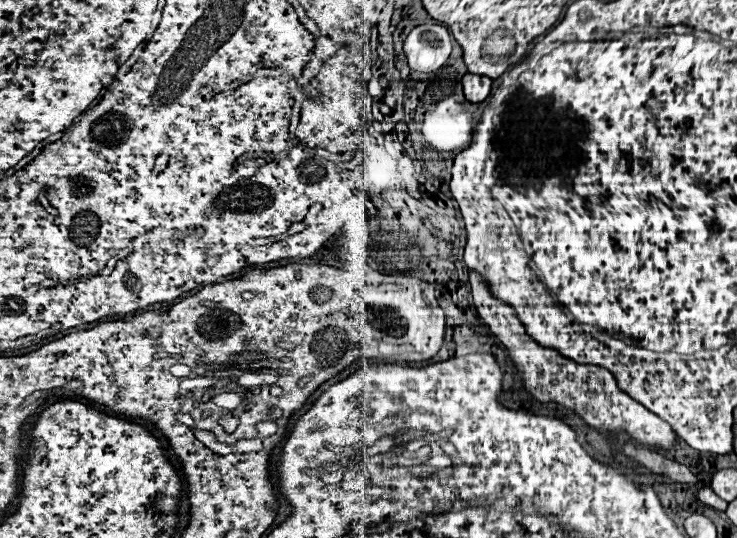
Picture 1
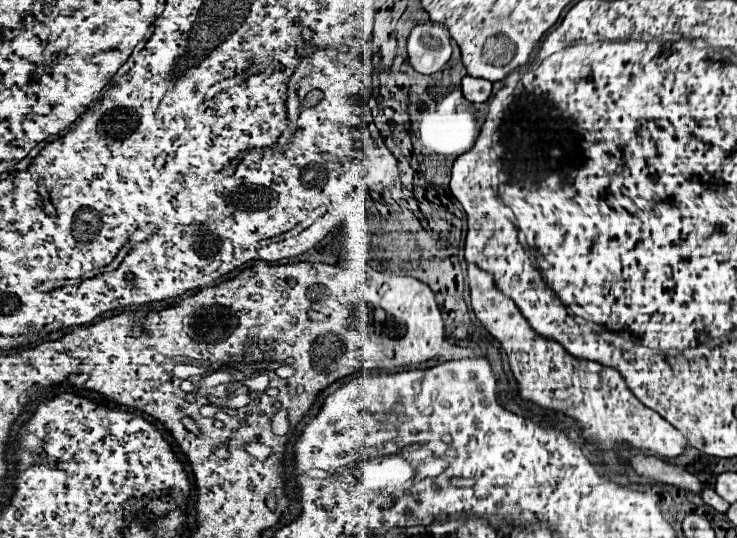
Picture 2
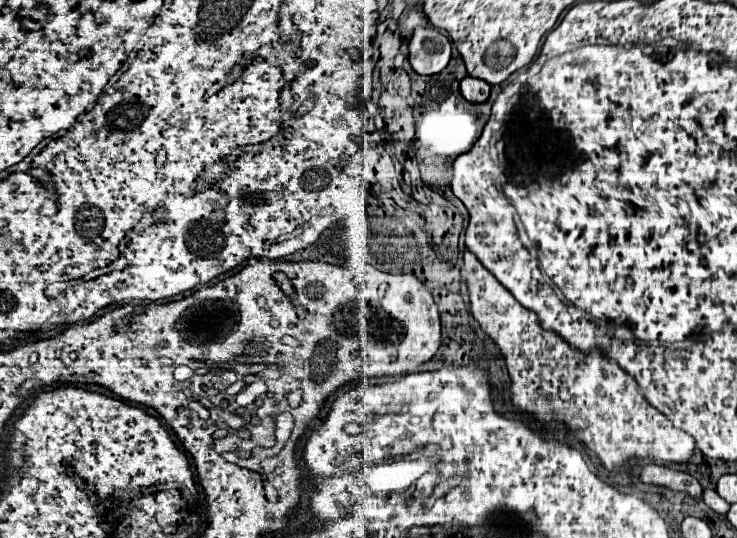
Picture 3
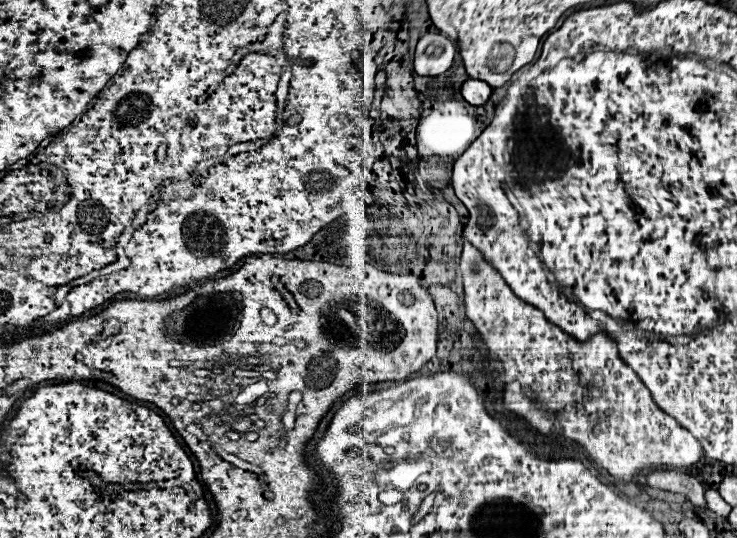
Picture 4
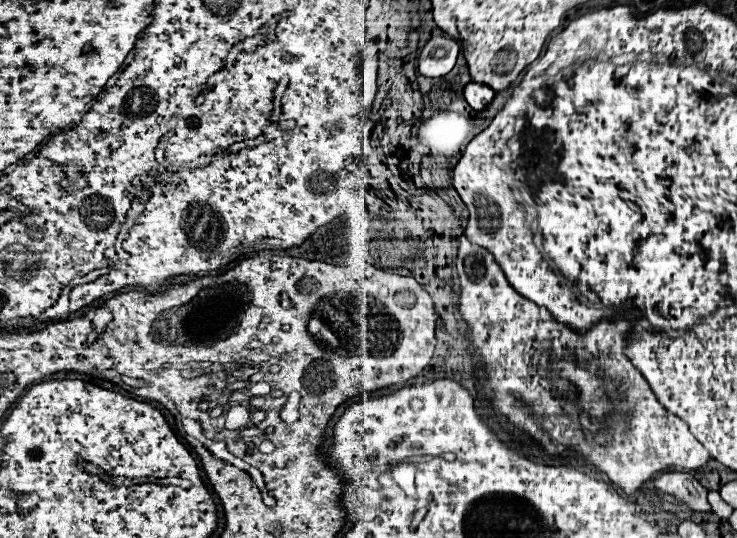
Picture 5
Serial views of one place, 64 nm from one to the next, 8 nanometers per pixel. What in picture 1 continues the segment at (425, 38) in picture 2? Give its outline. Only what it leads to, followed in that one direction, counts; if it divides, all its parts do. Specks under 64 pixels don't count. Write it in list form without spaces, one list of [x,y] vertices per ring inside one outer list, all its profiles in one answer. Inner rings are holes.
[[[438,24],[416,26],[404,40],[404,52],[412,70],[434,72],[446,64],[452,52],[451,34]]]

